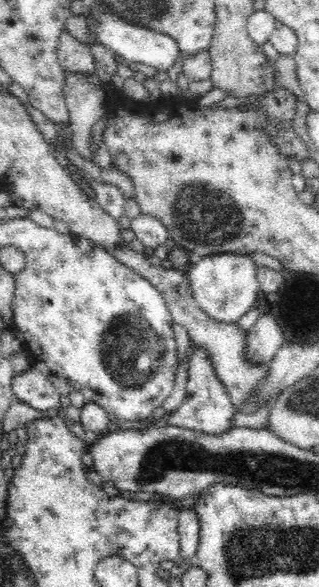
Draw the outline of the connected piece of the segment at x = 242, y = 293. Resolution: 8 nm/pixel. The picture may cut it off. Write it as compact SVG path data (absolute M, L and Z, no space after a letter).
M225 253L193 256L189 269L183 273L188 277L197 305L211 319L216 319L219 323L233 324L254 307L257 293L262 290L257 280L257 269L258 266L250 259L249 254Z

